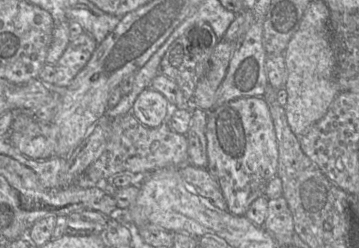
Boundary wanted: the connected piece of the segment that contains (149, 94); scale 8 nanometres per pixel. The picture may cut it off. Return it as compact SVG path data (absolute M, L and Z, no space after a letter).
M148 88L136 98L131 113L145 126L154 128L167 122L171 104L160 92Z

